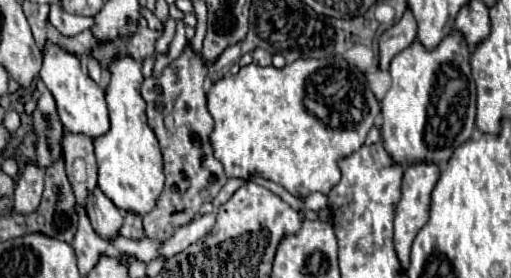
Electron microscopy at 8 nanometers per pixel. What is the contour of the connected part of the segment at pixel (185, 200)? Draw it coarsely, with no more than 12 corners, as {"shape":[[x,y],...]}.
{"shape":[[186,47],[142,97],[166,183],[142,215],[168,239],[228,179],[210,145],[208,67]]}

